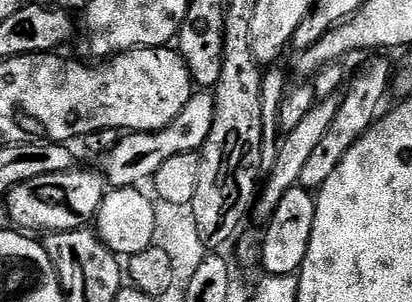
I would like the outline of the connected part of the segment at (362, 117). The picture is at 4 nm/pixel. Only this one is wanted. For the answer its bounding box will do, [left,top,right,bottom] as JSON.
[299,61,393,191]

